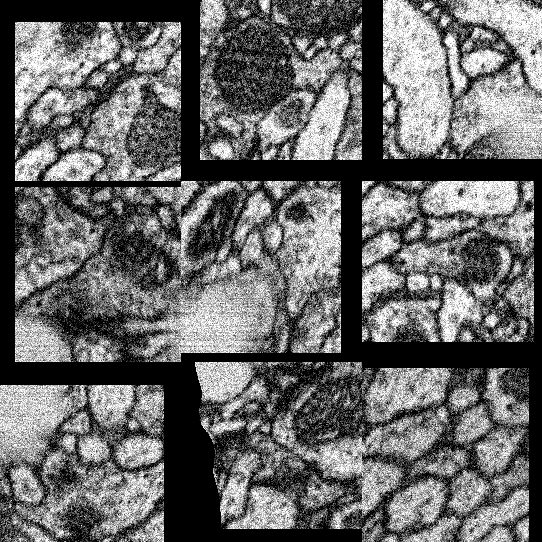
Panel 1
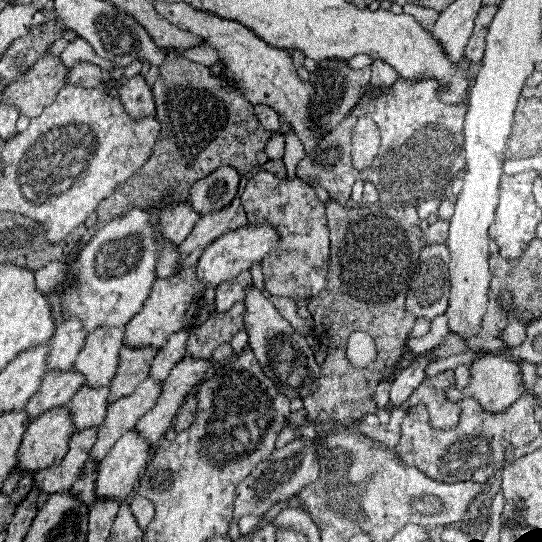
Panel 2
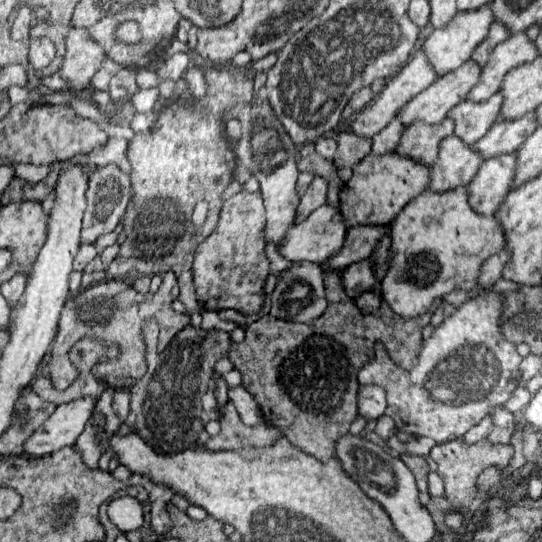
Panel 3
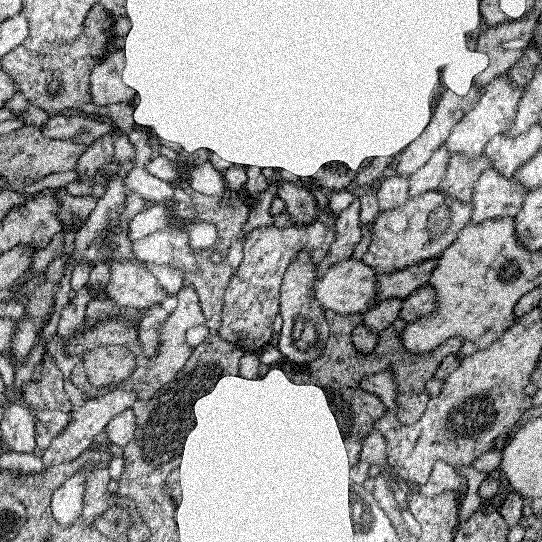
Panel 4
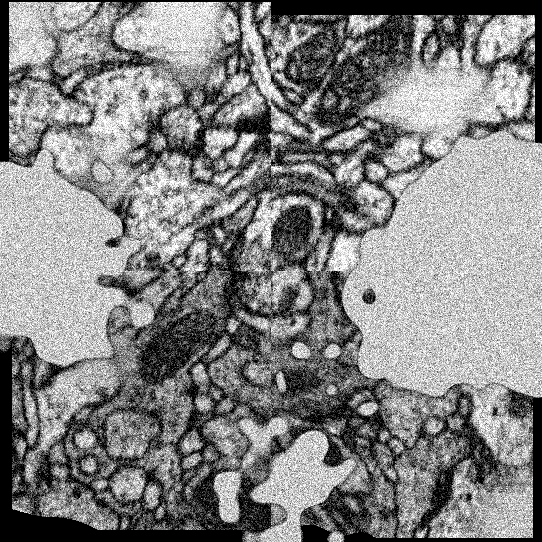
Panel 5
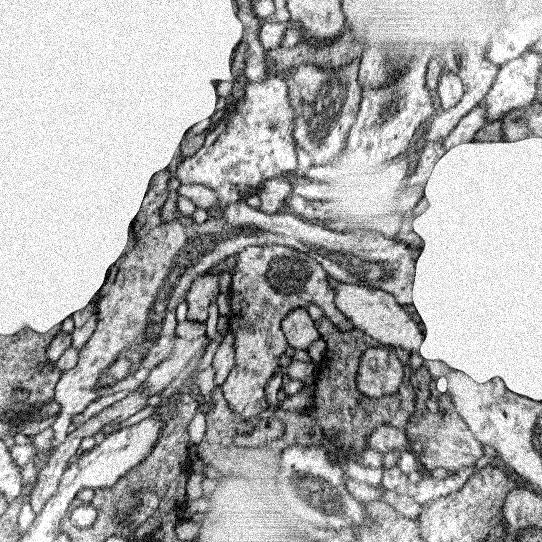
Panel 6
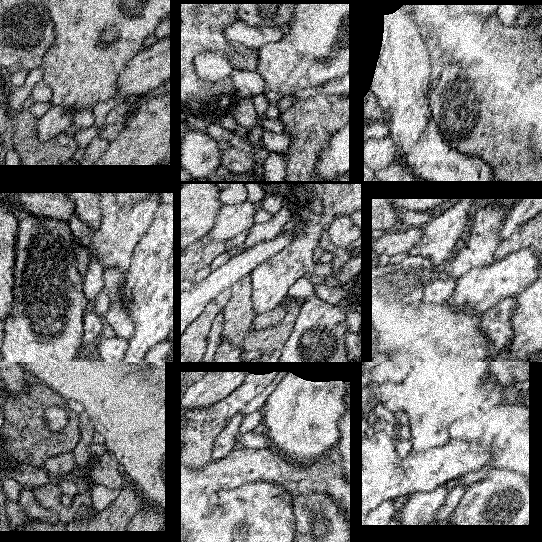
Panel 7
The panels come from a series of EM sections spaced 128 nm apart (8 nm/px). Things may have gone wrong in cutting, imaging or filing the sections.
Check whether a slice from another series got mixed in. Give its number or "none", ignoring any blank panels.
none

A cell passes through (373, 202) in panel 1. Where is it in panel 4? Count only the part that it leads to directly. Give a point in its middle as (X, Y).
(388, 252)

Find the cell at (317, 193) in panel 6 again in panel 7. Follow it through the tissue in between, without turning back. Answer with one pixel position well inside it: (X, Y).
(392, 244)

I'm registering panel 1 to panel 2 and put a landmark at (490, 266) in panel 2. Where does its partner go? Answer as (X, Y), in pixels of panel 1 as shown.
(352, 109)

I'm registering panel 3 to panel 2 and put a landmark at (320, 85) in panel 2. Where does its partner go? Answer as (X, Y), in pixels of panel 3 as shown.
(180, 406)

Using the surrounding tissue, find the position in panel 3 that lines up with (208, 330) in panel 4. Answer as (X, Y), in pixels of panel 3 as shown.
(187, 298)

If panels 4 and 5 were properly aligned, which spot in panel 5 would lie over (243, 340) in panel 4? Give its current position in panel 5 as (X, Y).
(248, 290)

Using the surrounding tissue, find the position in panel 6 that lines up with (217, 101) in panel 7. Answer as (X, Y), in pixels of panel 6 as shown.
(23, 424)

